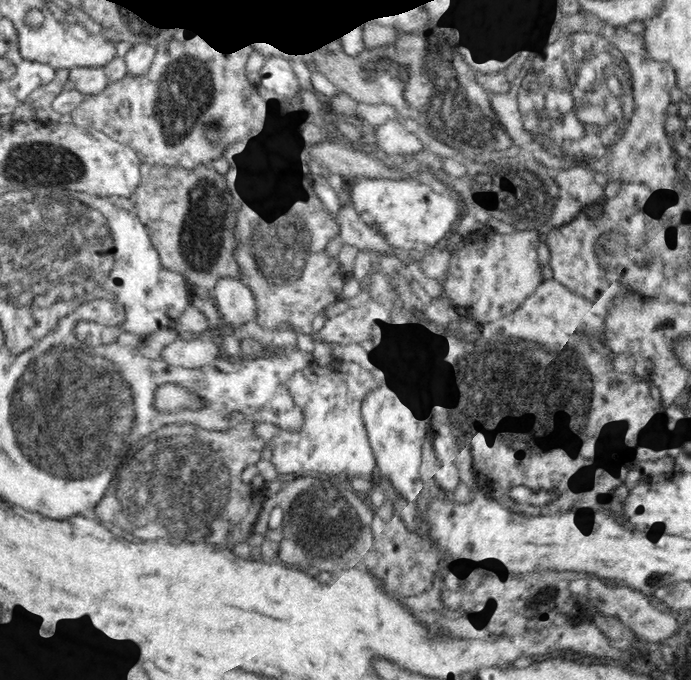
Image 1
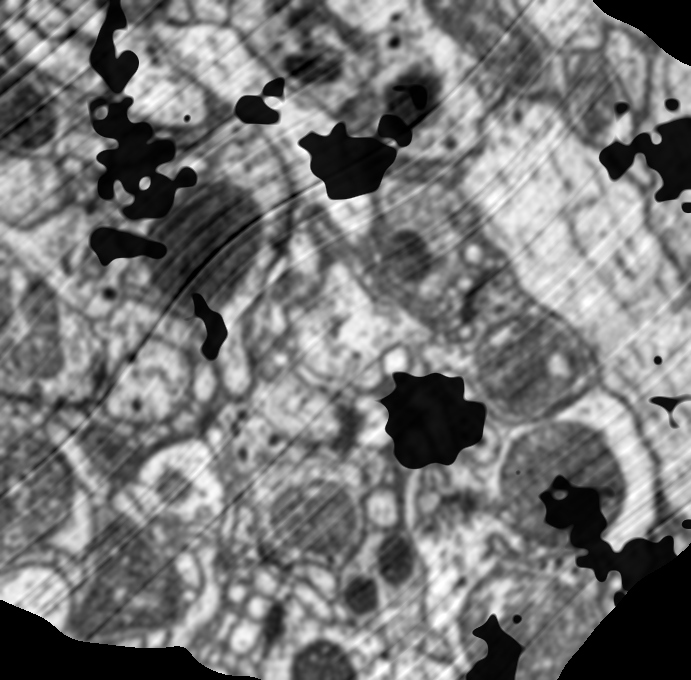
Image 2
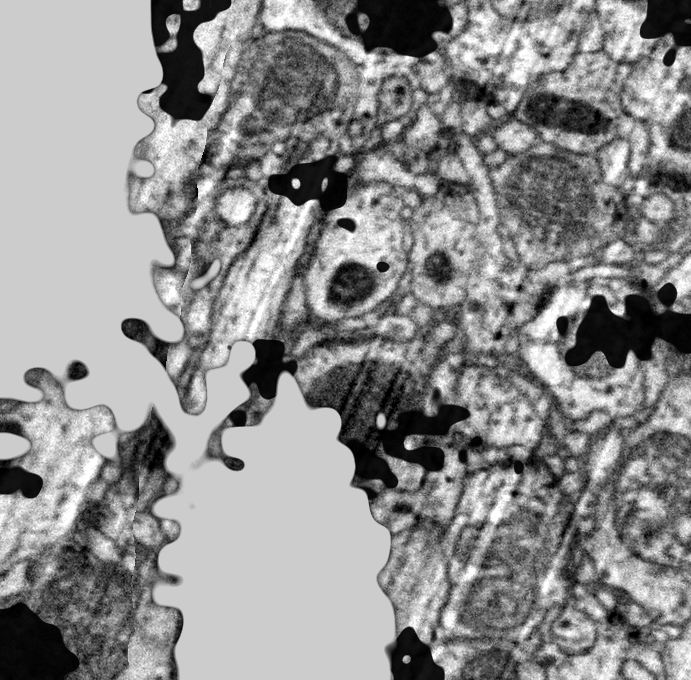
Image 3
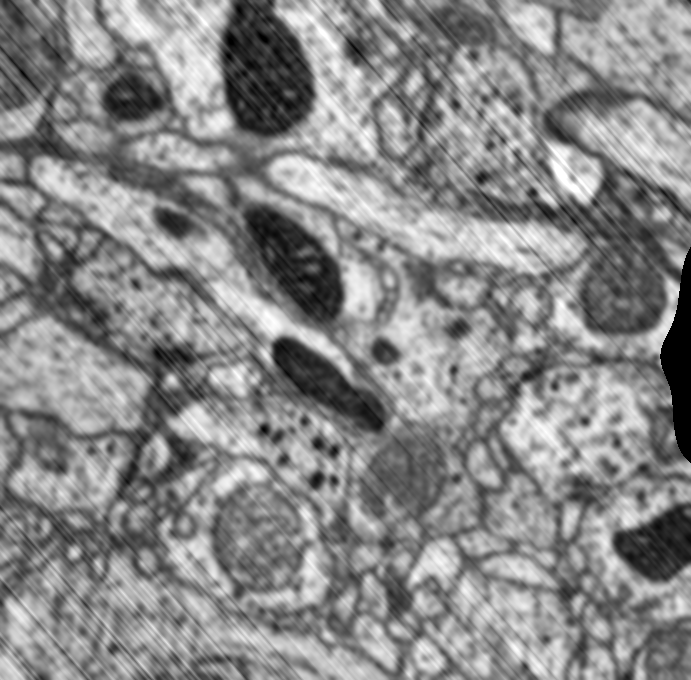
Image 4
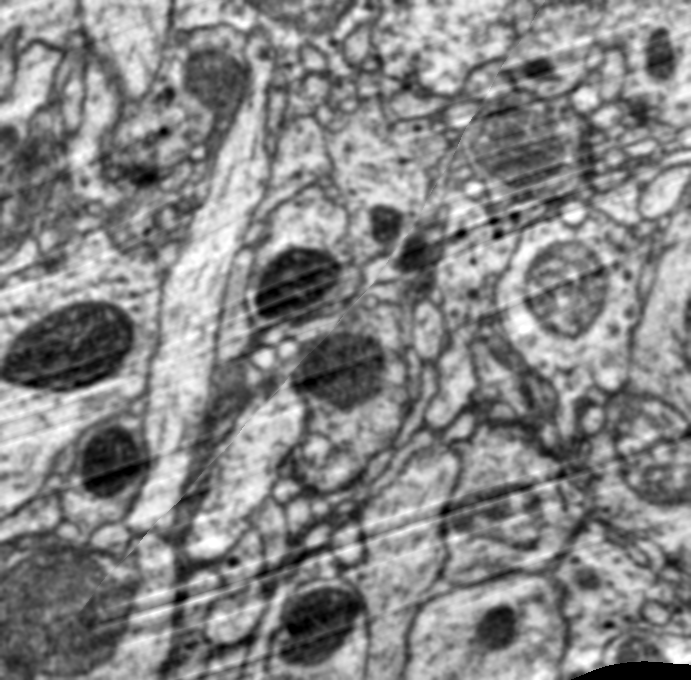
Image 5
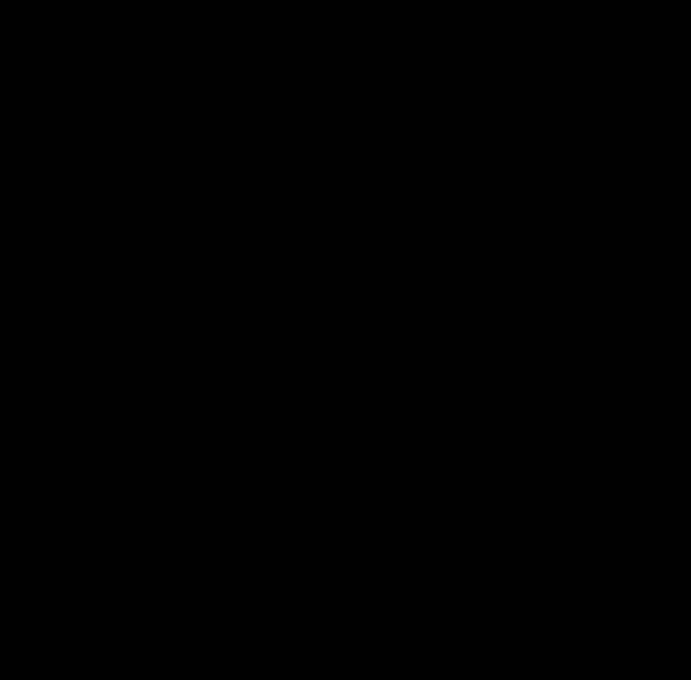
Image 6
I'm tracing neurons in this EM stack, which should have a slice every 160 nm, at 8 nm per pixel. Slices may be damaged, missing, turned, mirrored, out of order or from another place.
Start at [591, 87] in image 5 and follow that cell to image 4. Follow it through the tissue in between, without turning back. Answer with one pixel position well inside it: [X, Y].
[477, 545]

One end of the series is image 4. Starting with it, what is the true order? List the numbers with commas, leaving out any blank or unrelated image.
4, 5, 3, 2, 1

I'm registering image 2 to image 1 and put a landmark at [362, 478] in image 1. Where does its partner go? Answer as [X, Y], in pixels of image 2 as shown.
[352, 268]

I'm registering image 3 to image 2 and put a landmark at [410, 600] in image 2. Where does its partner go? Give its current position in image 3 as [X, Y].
[561, 86]

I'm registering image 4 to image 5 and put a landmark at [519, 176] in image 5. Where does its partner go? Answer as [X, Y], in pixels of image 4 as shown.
[371, 476]

